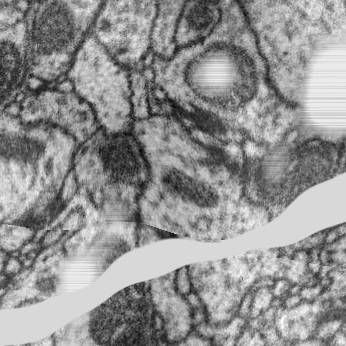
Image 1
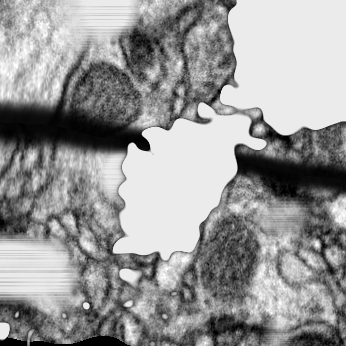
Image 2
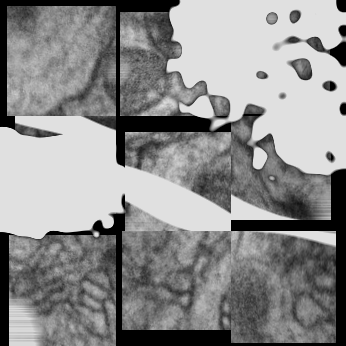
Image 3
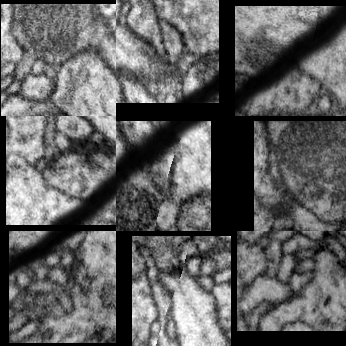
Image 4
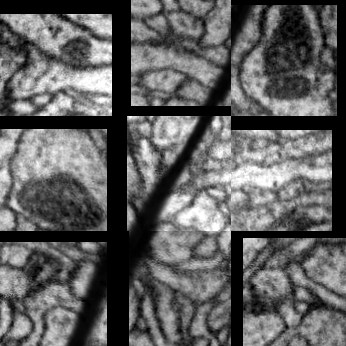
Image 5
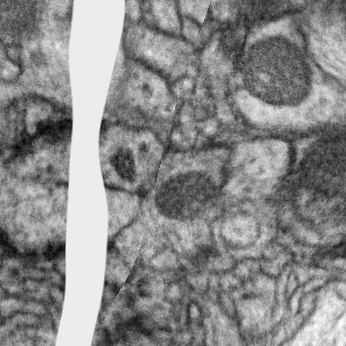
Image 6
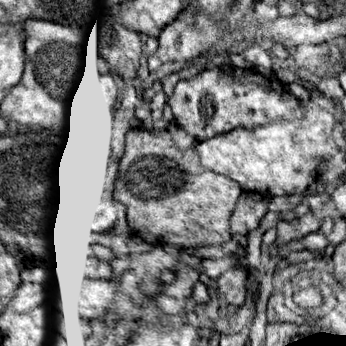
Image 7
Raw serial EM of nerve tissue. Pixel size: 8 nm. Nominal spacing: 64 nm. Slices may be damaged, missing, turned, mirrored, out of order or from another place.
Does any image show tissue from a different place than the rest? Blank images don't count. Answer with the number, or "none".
5

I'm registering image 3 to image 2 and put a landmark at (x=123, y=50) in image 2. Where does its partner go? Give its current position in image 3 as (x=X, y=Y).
(x=148, y=34)

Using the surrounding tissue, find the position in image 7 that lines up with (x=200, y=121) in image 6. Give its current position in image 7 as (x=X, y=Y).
(x=148, y=102)

